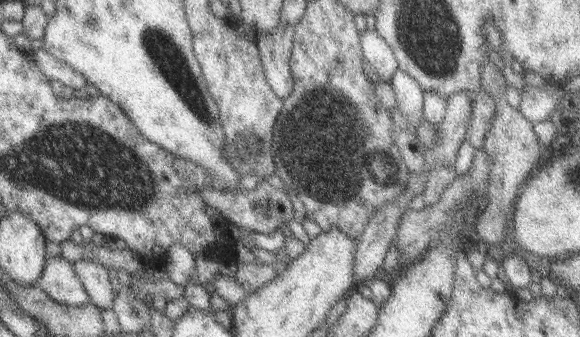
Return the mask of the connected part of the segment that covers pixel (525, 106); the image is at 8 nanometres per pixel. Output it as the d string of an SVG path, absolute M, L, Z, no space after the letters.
M526 82L517 110L522 112L522 115L530 123L546 121L558 107L559 102L556 97L558 92L560 92L558 84L547 82L547 86L538 88L536 84Z

